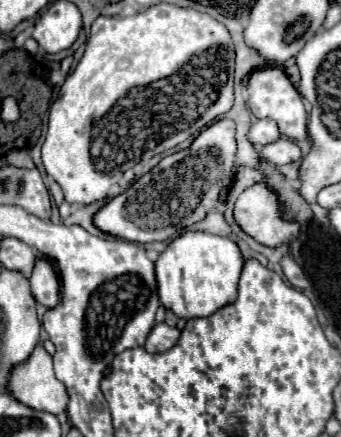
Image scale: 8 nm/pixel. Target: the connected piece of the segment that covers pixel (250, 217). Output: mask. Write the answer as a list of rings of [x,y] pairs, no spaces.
[[[258,183],[246,189],[234,207],[238,225],[256,241],[268,247],[278,247],[298,237],[300,225],[296,221],[284,221],[276,193],[266,183]]]

